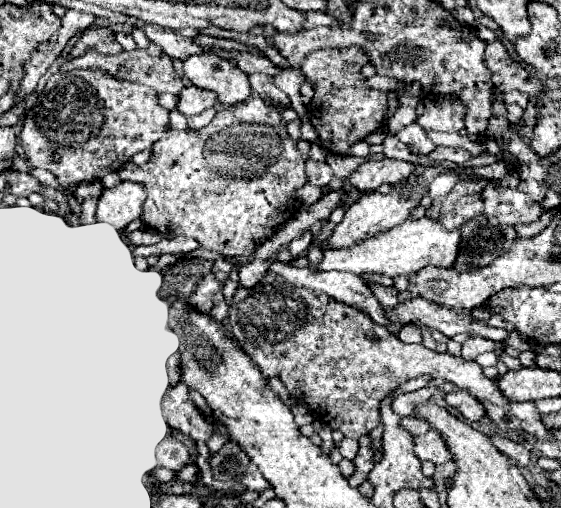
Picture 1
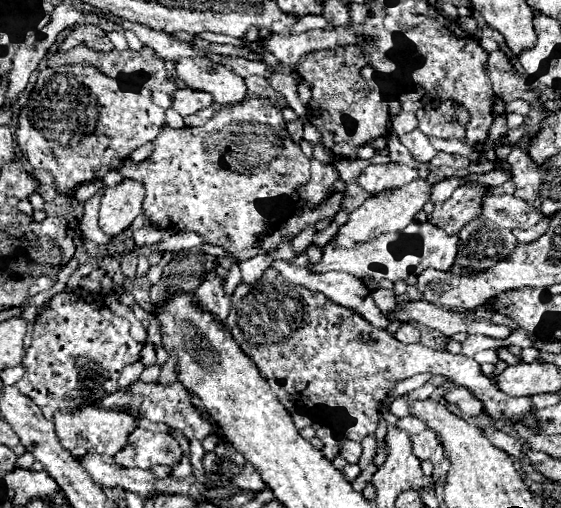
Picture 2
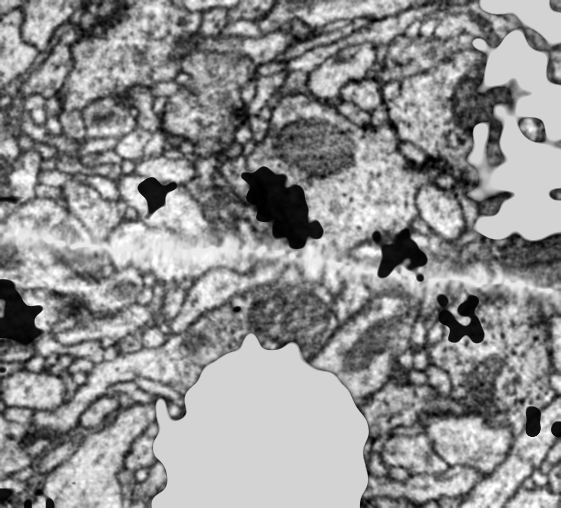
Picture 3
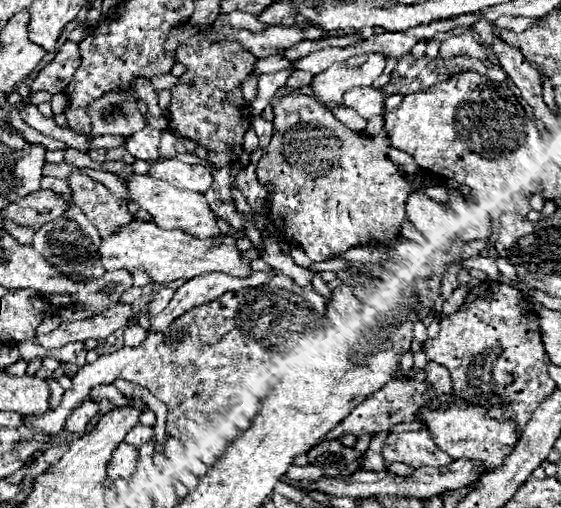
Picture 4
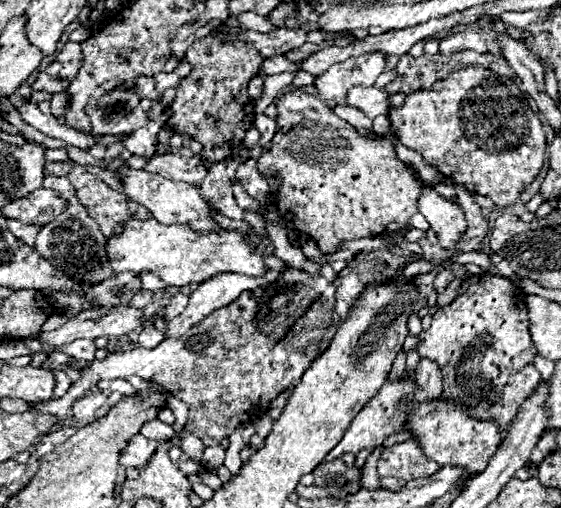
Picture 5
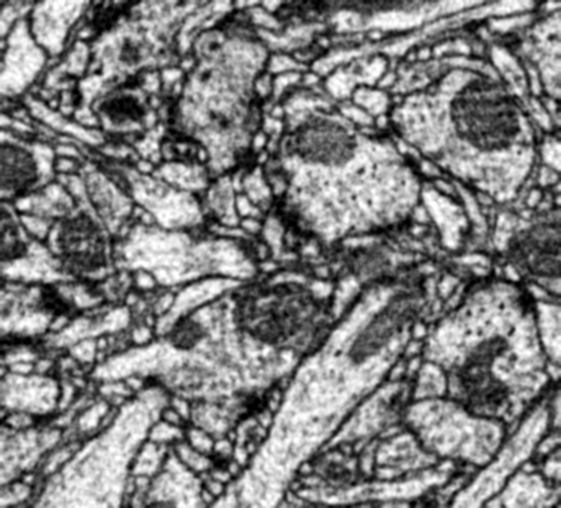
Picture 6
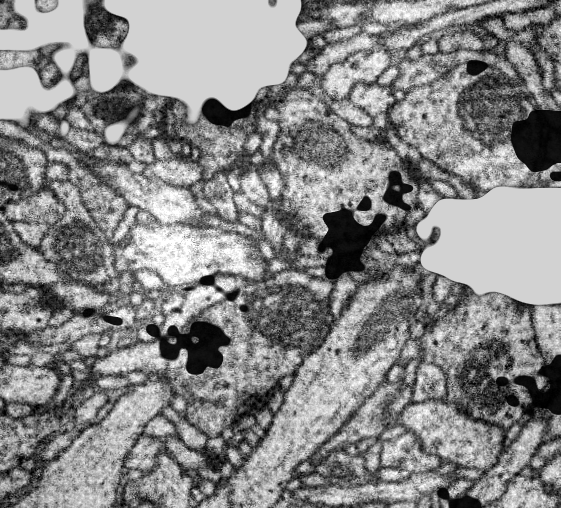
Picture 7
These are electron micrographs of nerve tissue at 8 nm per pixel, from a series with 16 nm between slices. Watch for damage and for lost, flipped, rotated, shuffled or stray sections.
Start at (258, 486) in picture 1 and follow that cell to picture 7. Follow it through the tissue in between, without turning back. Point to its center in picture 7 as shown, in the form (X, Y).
(310, 480)

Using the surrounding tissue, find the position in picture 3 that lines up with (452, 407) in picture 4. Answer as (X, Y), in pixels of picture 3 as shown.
(450, 414)

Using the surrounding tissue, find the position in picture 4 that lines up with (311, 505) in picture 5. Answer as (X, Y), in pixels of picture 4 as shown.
(304, 485)

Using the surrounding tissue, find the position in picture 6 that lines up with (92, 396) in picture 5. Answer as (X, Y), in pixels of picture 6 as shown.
(96, 404)

